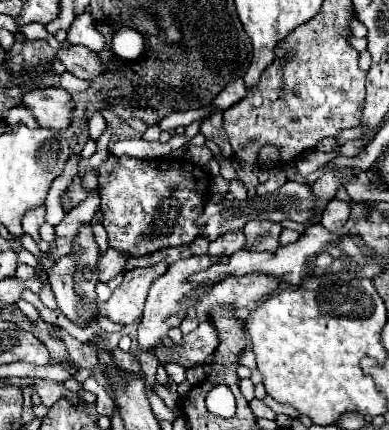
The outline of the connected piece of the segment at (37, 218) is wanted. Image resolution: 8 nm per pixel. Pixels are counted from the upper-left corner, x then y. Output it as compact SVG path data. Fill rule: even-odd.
M39 206L35 210L29 210L23 218L23 230L29 234L35 242L39 242L39 226L45 222L45 206Z

